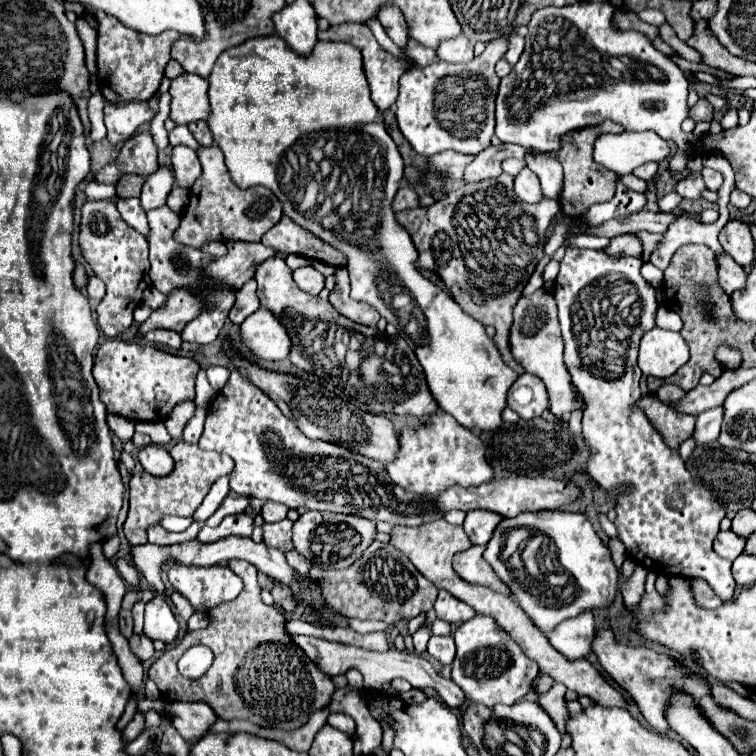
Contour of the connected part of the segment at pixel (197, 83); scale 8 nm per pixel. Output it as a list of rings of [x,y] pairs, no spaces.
[[[180,74],[170,84],[172,112],[170,118],[176,124],[190,124],[196,120],[208,120],[208,80],[196,74]]]

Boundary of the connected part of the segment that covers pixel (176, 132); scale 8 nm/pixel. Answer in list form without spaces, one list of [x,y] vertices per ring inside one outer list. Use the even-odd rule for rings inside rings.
[[[176,126],[168,133],[169,143],[172,147],[183,144],[190,148],[197,150],[200,144],[195,140],[192,133],[188,130],[187,126]]]

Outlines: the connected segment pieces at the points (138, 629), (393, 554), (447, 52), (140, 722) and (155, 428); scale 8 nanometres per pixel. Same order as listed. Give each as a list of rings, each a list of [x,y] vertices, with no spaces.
[[[139,601],[134,605],[134,607],[131,610],[134,621],[133,633],[135,634],[143,633],[144,608],[145,602]]]
[[[374,540],[350,568],[320,570],[312,566],[310,576],[322,580],[322,594],[330,612],[360,620],[382,620],[386,624],[396,624],[402,618],[414,618],[432,610],[438,596],[438,588],[426,580],[400,550],[378,540]]]
[[[456,36],[450,40],[442,40],[436,50],[436,56],[444,62],[468,62],[474,58],[474,44],[466,40],[466,36]]]
[[[136,714],[134,720],[124,728],[124,740],[134,740],[144,730],[144,714]]]
[[[136,422],[136,432],[142,432],[142,434],[148,434],[152,438],[152,444],[156,446],[166,446],[172,438],[170,434],[166,432],[164,424],[162,422]]]

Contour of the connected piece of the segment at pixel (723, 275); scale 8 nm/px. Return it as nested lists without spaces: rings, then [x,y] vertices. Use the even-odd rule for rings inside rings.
[[[718,256],[718,280],[728,296],[732,296],[736,290],[744,288],[746,272],[730,256]]]

